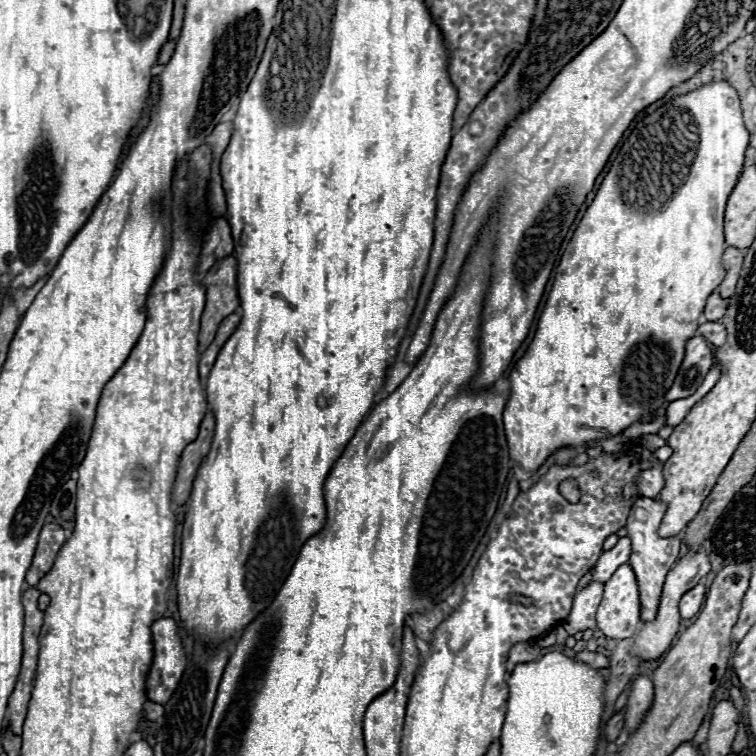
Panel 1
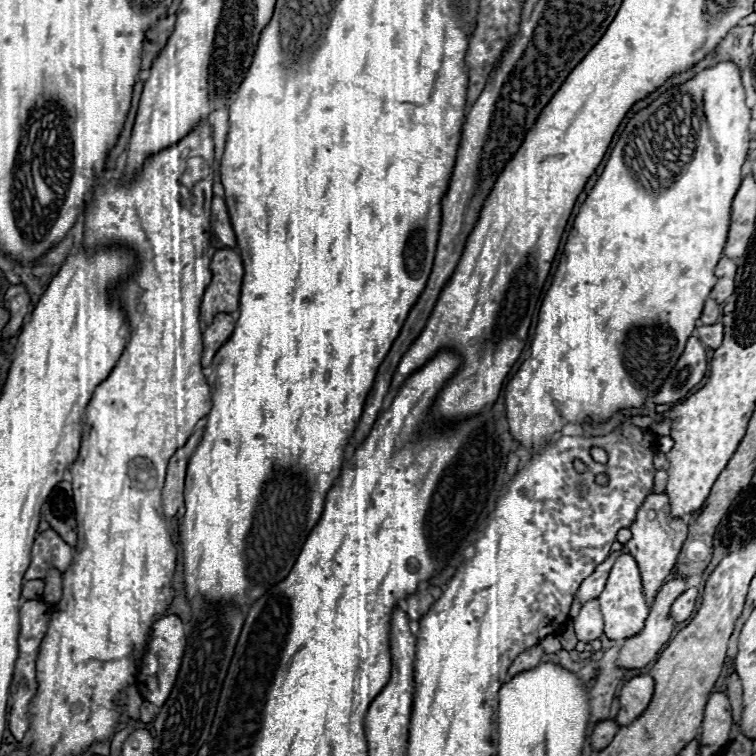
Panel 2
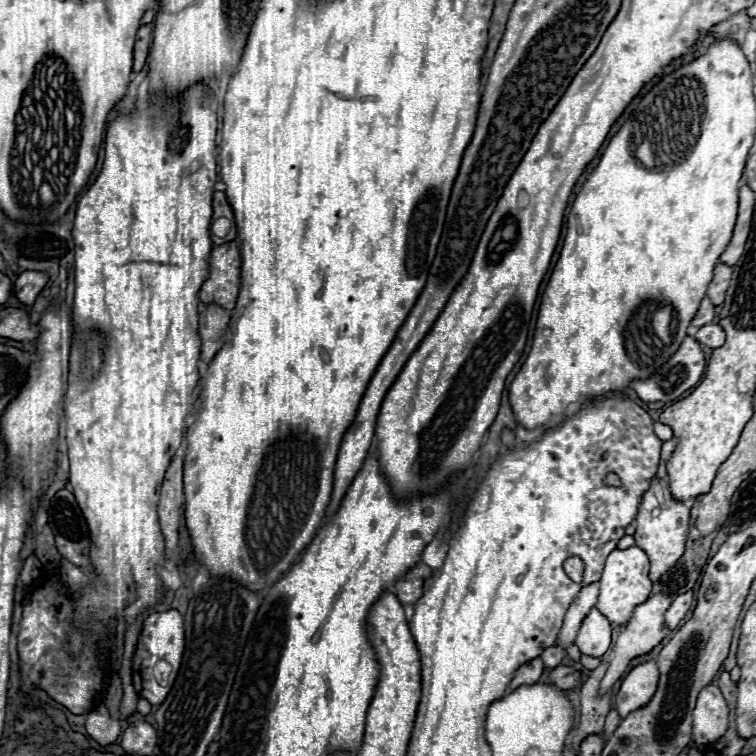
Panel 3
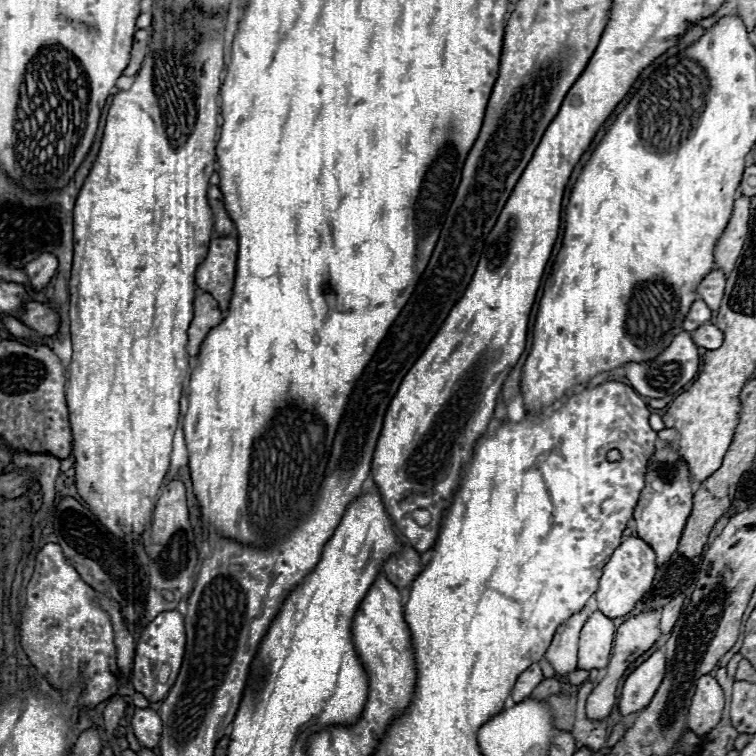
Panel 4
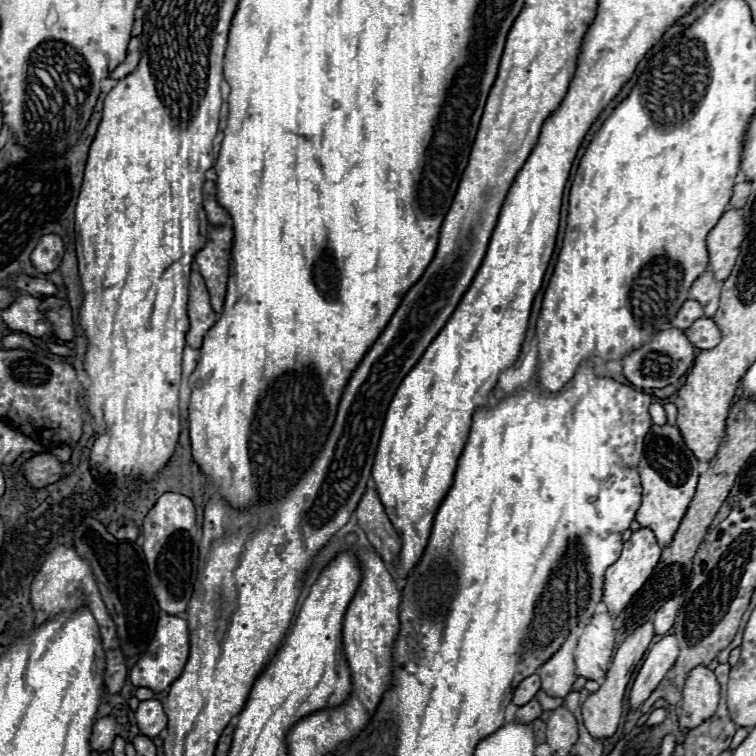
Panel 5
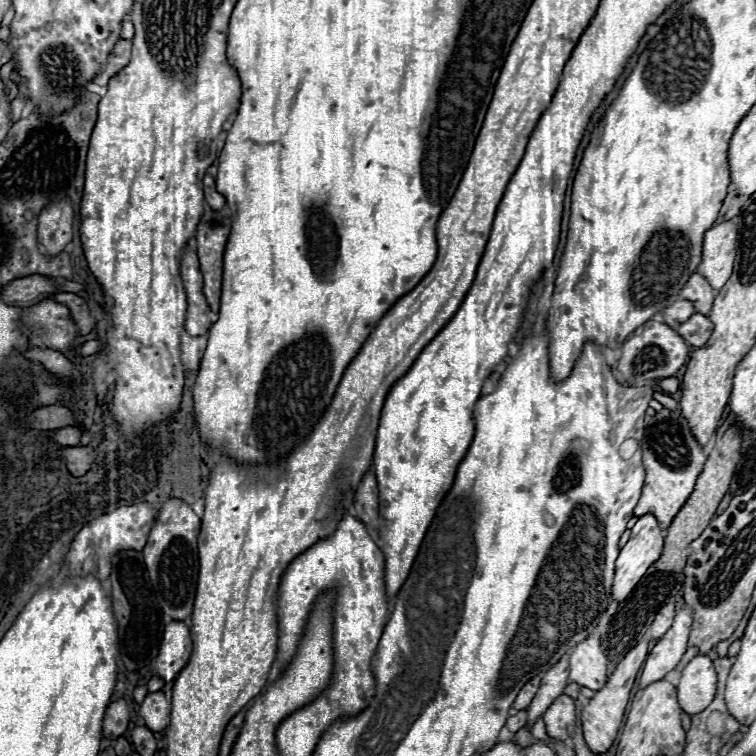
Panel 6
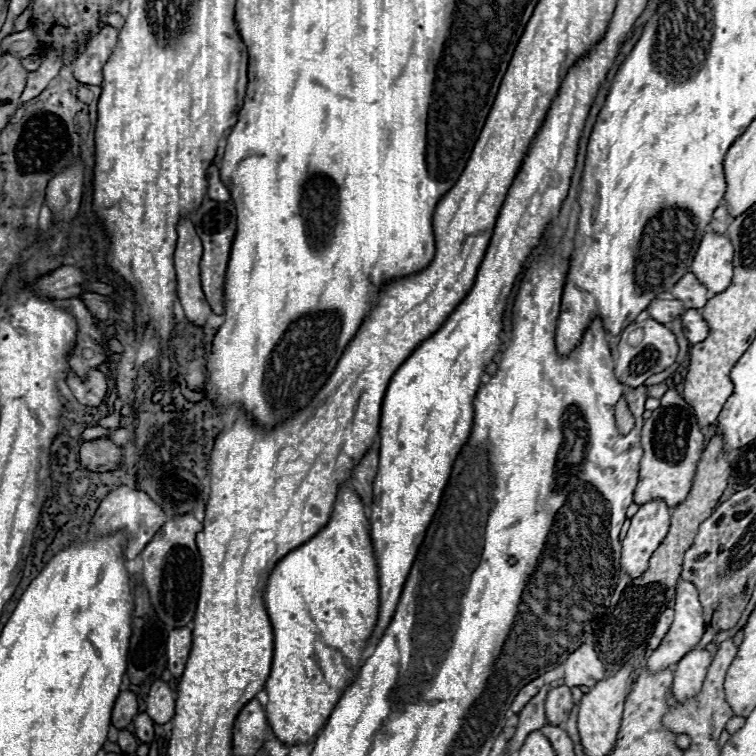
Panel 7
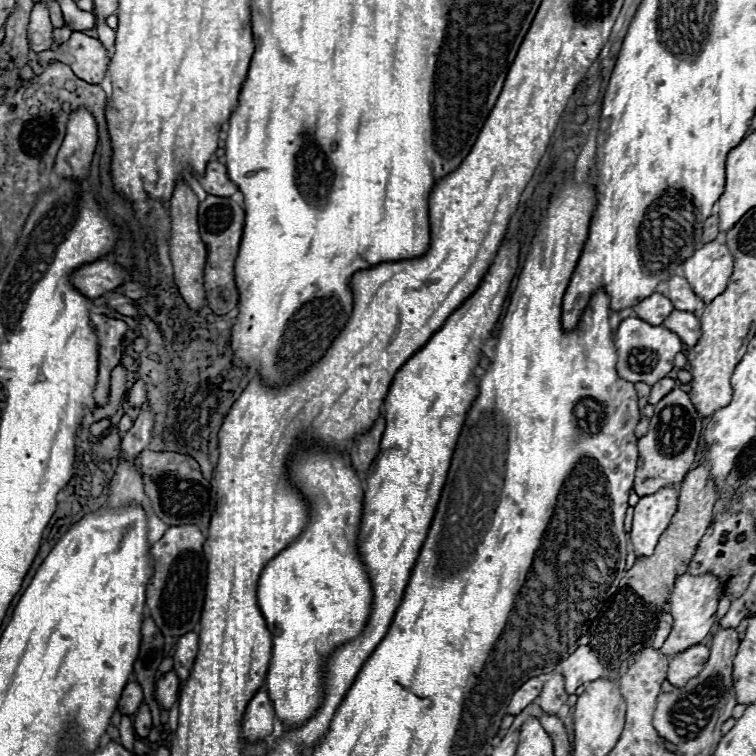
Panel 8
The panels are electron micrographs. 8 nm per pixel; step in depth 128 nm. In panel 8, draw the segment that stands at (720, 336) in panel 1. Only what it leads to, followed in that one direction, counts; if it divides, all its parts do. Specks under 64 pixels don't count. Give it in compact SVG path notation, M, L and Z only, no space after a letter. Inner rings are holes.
M674 310L674 312L664 320L664 326L666 326L668 330L676 332L686 346L694 346L694 342L698 342L698 338L702 336L702 332L700 332L700 320L698 320L692 312Z

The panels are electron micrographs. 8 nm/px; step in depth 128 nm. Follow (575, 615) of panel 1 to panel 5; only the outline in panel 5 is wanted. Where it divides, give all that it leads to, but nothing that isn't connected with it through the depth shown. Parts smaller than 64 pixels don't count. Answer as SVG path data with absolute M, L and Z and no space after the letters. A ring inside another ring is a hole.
M604 612L594 614L574 650L578 676L588 680L602 680L606 676L614 648L614 634L616 632L610 616Z

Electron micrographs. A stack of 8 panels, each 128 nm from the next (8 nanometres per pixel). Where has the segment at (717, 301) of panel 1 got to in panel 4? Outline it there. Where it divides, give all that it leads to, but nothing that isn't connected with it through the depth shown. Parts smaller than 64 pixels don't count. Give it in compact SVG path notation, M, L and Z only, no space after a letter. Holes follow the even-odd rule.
M696 300L696 302L692 304L692 308L690 308L690 312L688 312L682 328L688 330L688 332L690 332L690 330L696 330L698 326L706 324L706 322L710 320L710 316L712 316L712 310L710 310L702 300Z

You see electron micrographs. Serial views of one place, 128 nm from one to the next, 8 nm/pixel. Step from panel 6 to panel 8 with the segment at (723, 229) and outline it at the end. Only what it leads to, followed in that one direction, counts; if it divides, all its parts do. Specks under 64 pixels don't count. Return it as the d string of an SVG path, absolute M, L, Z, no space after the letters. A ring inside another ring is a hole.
M712 240L690 256L682 270L692 290L708 304L722 294L732 274L732 254L724 242Z

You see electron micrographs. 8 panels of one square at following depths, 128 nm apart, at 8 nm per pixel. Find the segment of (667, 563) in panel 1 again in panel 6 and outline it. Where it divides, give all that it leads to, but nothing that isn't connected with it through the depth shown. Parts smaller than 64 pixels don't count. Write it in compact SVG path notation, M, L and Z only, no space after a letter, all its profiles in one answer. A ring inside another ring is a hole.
M660 410L654 418L646 420L646 432L642 440L642 462L646 468L646 480L642 488L642 496L634 508L634 516L654 514L662 530L668 530L674 516L682 510L686 500L690 498L696 478L702 472L706 462L702 446L694 440L688 422L682 418L680 410Z

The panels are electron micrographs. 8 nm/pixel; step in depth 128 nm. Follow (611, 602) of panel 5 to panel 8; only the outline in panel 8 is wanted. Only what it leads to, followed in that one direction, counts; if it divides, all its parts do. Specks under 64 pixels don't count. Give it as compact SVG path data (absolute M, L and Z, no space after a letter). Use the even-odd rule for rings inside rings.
M662 488L652 496L640 498L634 506L630 544L636 558L646 558L654 552L660 534L670 524L678 506L678 490Z

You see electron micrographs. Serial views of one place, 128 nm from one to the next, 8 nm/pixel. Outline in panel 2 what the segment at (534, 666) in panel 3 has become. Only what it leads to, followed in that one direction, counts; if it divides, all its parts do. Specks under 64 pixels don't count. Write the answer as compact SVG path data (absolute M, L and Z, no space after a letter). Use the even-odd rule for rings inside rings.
M538 644L538 646L532 646L530 650L524 650L524 652L518 654L518 658L512 662L508 674L510 674L510 676L516 676L516 674L522 672L522 670L530 670L530 668L538 666L542 654L544 654L544 650L542 650L540 644Z

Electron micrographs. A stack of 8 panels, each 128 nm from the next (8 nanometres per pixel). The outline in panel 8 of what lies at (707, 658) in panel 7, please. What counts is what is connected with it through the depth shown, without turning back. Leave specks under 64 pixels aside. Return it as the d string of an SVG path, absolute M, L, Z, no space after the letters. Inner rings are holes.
M696 644L672 656L670 668L668 668L668 682L672 686L686 686L686 682L690 682L690 678L694 678L698 670L702 670L708 656L710 656L710 650L708 646L702 646L702 644Z

